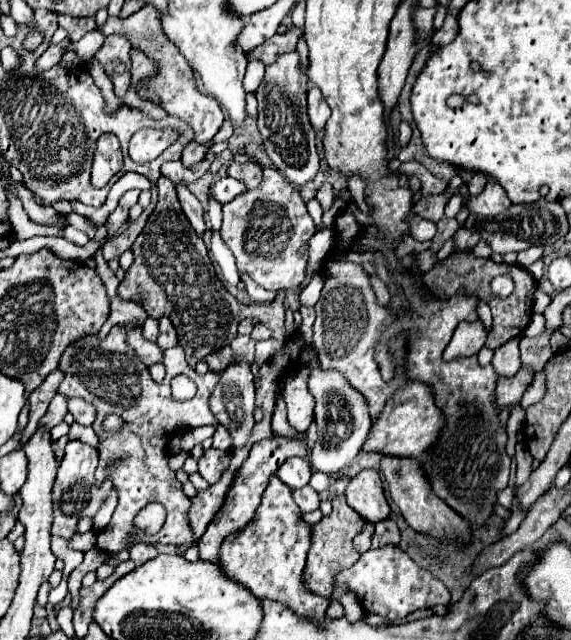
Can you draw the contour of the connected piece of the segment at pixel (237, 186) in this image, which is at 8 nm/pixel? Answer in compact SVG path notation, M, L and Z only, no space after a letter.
M222 178L222 180L218 180L218 182L214 182L212 186L210 186L210 190L208 190L208 194L218 202L218 204L226 204L226 202L230 202L232 198L236 198L238 194L242 194L246 190L246 186L242 184L242 182L238 182L238 180L234 180L234 178Z

